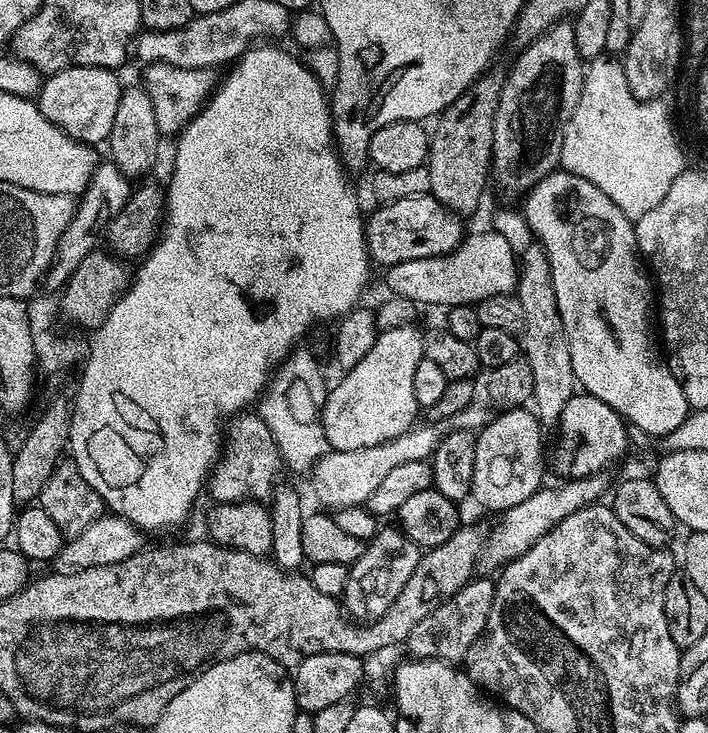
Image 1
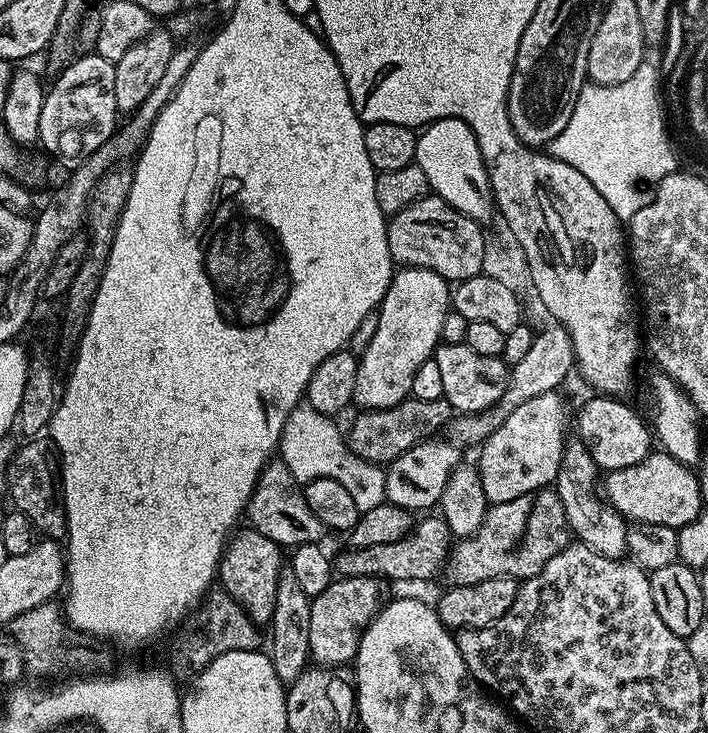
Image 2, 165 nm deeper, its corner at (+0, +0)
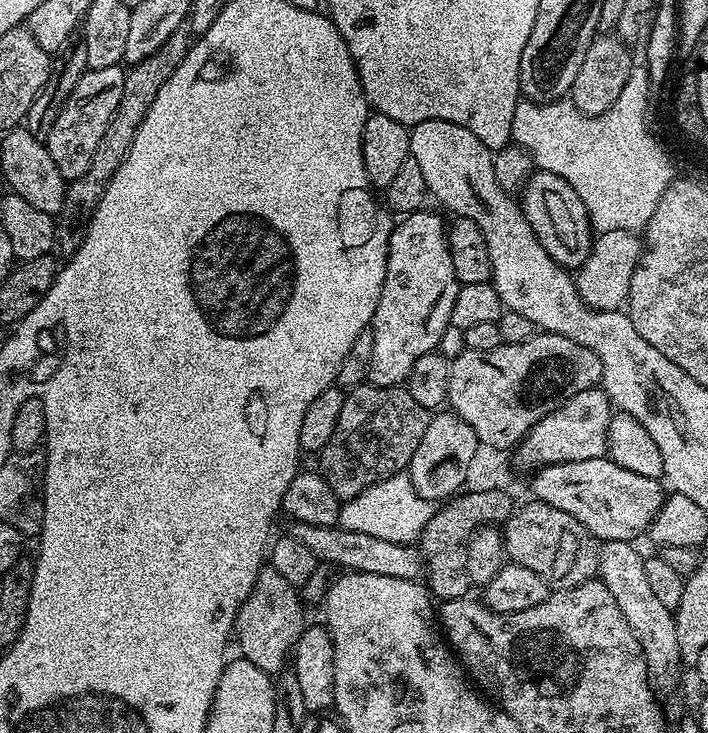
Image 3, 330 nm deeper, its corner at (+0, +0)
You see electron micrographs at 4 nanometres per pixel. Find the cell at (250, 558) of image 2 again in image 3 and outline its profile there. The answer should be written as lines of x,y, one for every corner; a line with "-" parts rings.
271,566
261,568
246,602
242,602
236,615
234,644
240,647
239,655
254,662
258,670
279,673
289,663
292,650
304,632
304,611
306,608
297,588
286,582
286,578
282,578
282,574

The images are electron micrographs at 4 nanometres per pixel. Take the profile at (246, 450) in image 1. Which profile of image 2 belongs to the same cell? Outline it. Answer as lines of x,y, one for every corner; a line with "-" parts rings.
273,458
260,472
258,482
252,491
252,499
246,509
247,523
258,534
266,534
270,542
291,550
299,544
320,544
326,529
317,516
306,506
301,481
284,464
283,460

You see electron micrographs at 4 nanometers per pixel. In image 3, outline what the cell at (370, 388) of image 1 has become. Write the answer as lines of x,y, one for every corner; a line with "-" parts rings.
410,212
388,236
386,278
380,301
370,325
374,334
374,354
370,358
368,380
380,388
395,388
408,379
410,369
422,354
439,349
442,330
452,323
450,310
460,284
448,249
446,220
436,212

